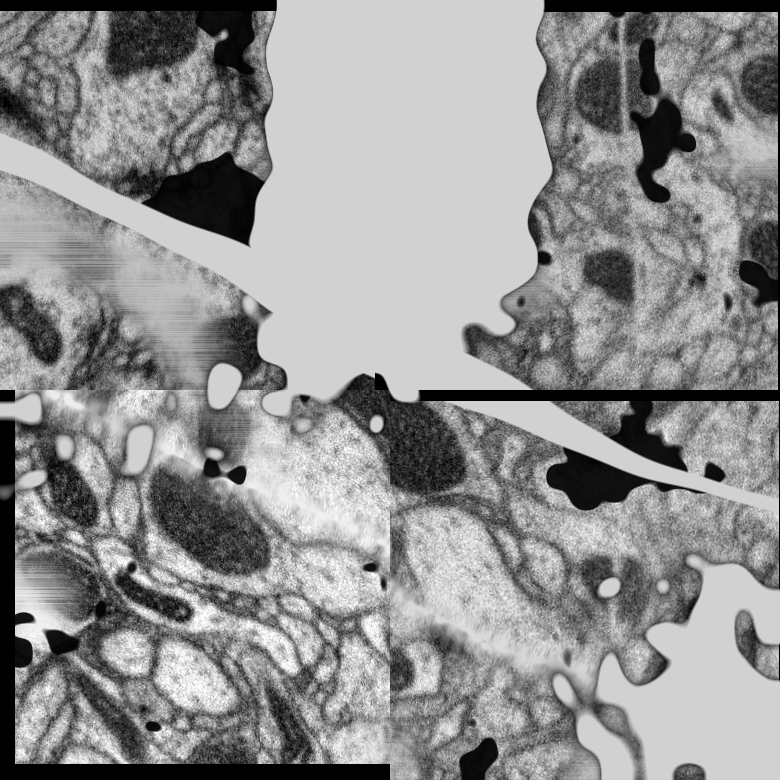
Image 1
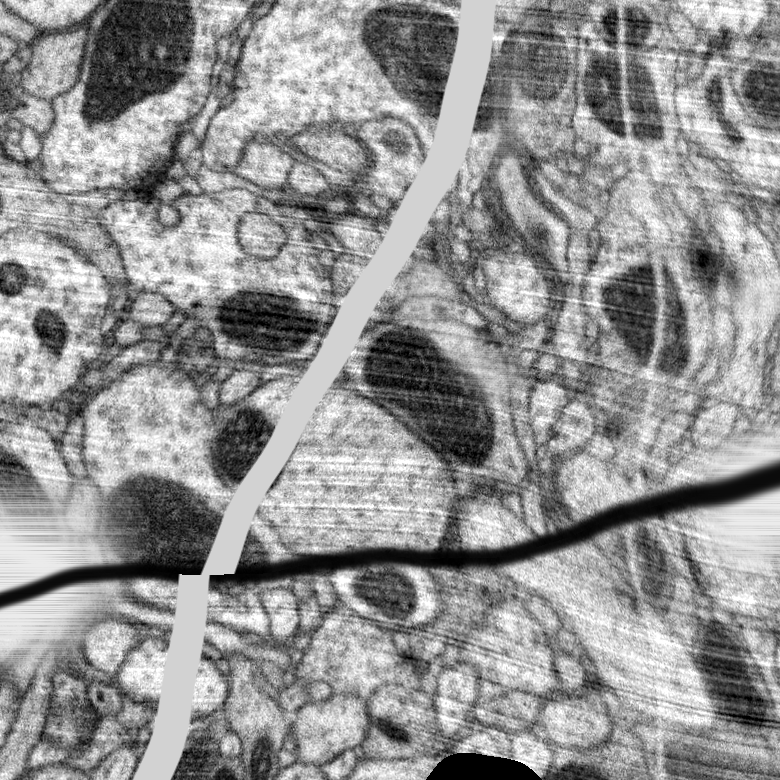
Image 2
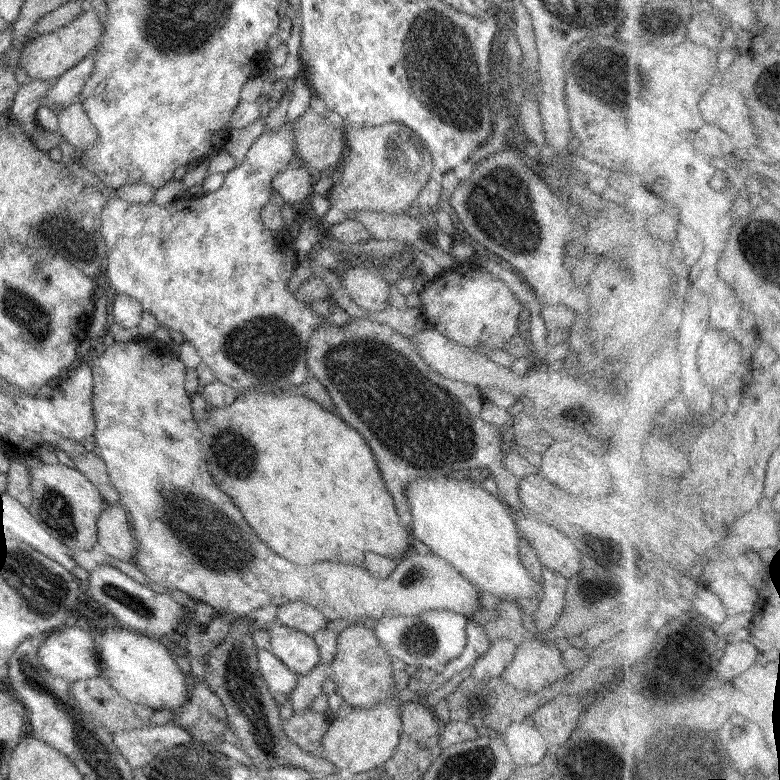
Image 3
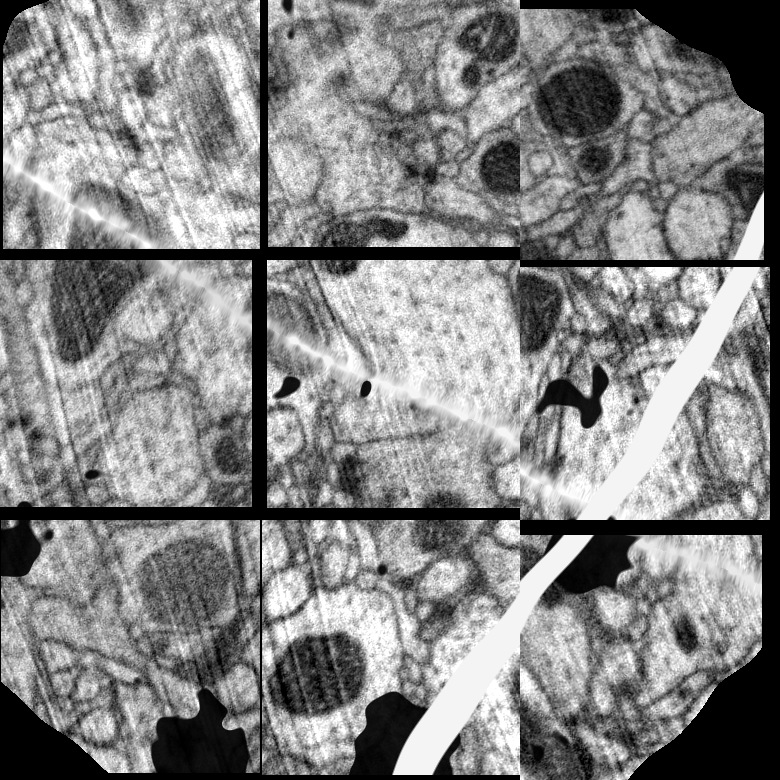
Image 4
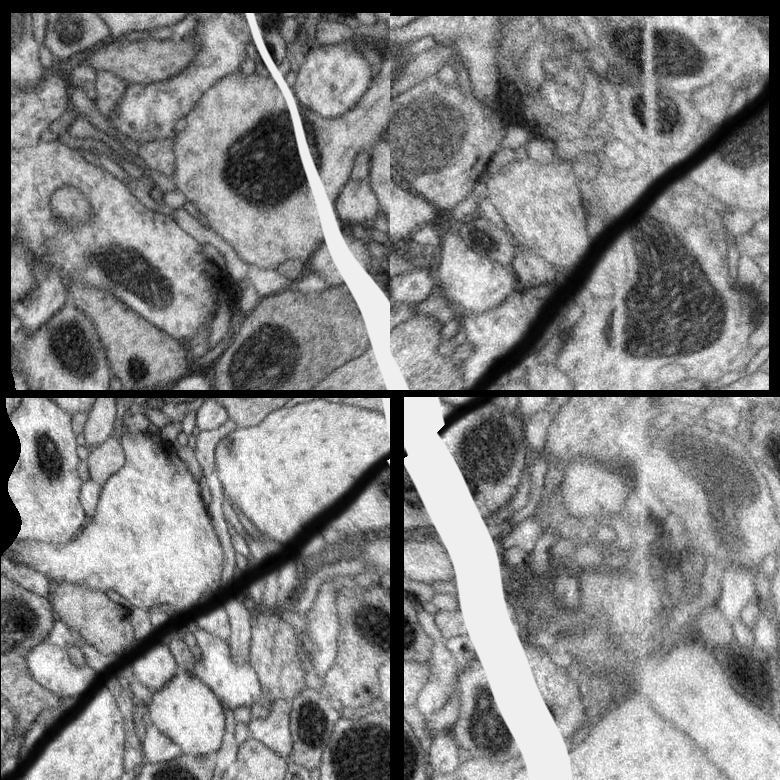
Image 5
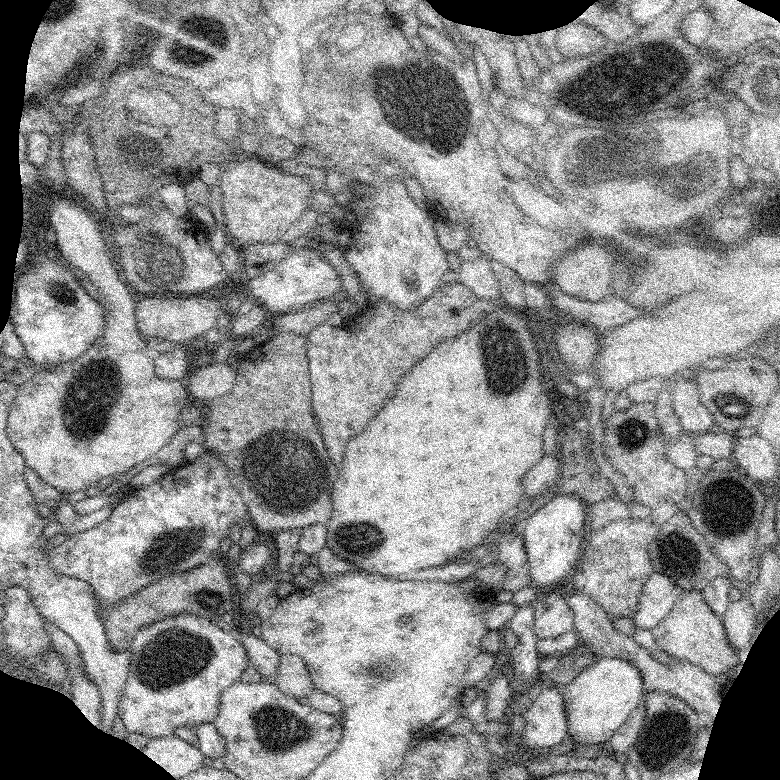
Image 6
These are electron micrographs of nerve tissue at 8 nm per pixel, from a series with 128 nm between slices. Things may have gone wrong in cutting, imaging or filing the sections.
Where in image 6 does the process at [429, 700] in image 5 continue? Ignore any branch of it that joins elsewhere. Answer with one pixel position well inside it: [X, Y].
[719, 444]

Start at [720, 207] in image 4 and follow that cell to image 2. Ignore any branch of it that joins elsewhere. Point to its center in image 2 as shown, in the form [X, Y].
[151, 673]

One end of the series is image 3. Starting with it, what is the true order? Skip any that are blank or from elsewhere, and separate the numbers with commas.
3, 1, 2, 6, 5, 4

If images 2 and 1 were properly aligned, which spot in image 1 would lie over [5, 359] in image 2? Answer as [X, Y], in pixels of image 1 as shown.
[2, 382]

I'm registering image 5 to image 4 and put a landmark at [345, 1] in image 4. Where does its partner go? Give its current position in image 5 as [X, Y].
[676, 651]

